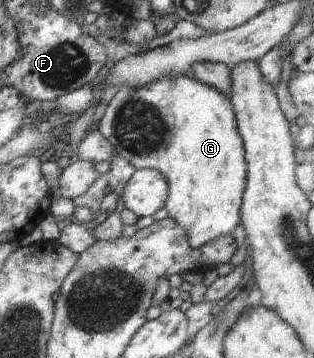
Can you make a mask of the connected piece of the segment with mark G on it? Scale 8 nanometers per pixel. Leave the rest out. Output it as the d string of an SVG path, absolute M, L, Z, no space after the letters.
M188 74L163 76L154 79L140 89L124 85L117 90L110 103L105 106L103 117L96 124L97 129L116 147L119 156L126 159L132 166L138 168L152 168L159 170L167 178L170 185L169 200L167 202L168 216L177 220L189 234L191 245L202 248L220 235L231 235L236 226L241 223L241 208L249 180L249 164L246 160L245 140L242 138L233 102L221 90L202 82L200 79L190 78Z

